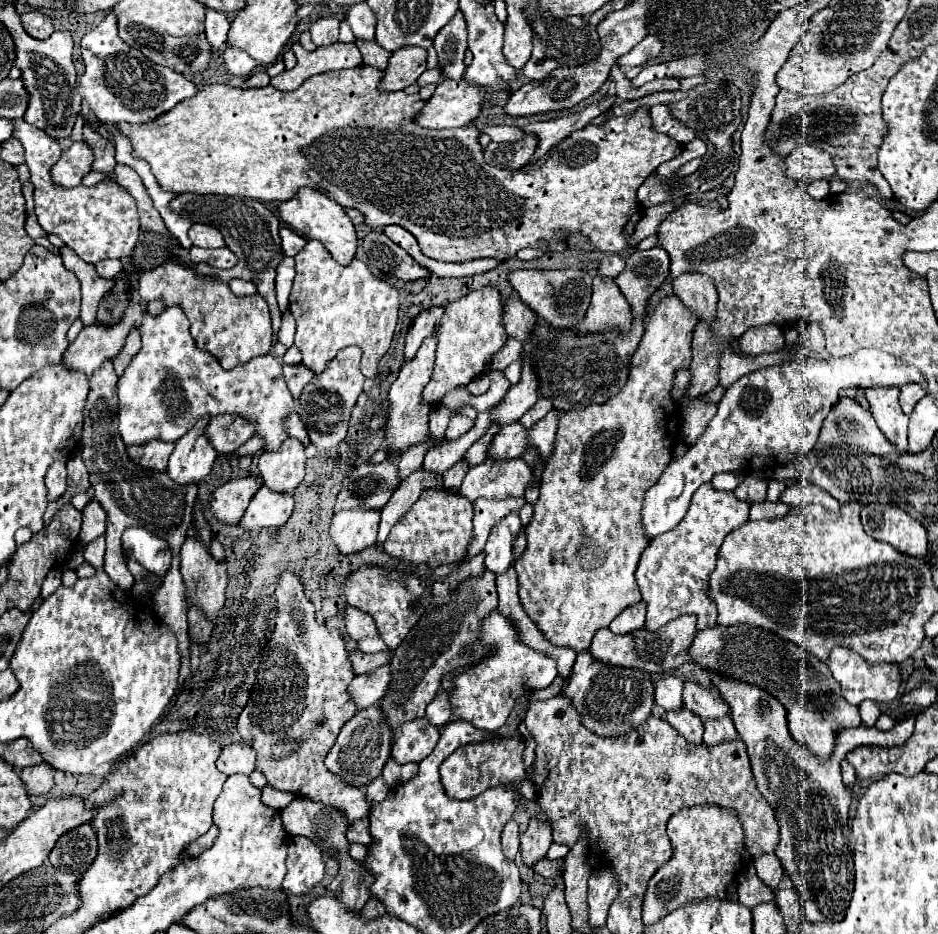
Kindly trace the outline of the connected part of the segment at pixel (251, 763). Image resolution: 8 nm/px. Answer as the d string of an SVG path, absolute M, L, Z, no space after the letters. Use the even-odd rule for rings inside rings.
M245 742L225 746L217 760L217 770L227 776L251 774L255 770L255 750L251 750Z

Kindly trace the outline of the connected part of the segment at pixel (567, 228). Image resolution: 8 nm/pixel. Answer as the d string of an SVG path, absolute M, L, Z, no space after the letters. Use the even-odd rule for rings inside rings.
M361 64L361 66L349 68L349 70L333 70L333 72L311 76L307 82L303 82L303 86L299 86L293 92L281 92L273 86L243 90L243 88L233 88L233 86L227 86L227 84L209 84L209 86L203 86L193 98L187 98L187 100L179 102L171 112L165 112L163 116L157 116L149 124L127 124L127 122L123 122L123 124L101 124L95 118L89 118L87 114L83 118L91 128L101 132L103 136L111 126L117 126L131 140L133 156L141 158L141 160L147 160L147 164L151 166L153 176L159 180L159 186L167 188L167 192L175 192L175 194L199 192L199 194L219 194L219 196L243 196L243 198L255 198L255 200L261 200L261 202L283 202L283 200L289 200L301 186L311 186L319 192L327 192L327 198L335 200L343 208L359 208L365 214L365 218L367 218L365 222L371 228L387 226L387 224L403 226L405 230L409 230L417 238L417 242L421 246L421 252L425 256L429 256L433 260L443 260L443 262L467 262L467 260L477 260L477 258L507 260L507 258L513 258L521 248L541 250L541 248L545 248L545 242L547 242L547 254L557 254L557 252L563 252L567 248L567 242L577 232L581 232L597 252L637 250L637 246L629 244L631 236L635 234L635 226L641 220L641 206L639 206L639 200L637 200L637 188L655 172L655 168L659 164L669 162L683 152L683 144L679 144L671 136L661 134L661 132L655 130L649 108L639 108L639 112L633 112L631 116L617 116L617 118L607 120L601 126L589 124L589 126L573 132L567 140L557 144L557 148L551 150L549 156L541 158L533 166L523 166L519 170L499 170L499 168L493 168L493 166L485 164L483 150L477 142L479 132L475 130L473 124L467 124L463 128L453 128L453 130L427 130L427 128L421 128L421 126L413 124L411 116L415 116L423 108L425 100L421 100L419 94L409 96L405 92L377 92L377 84L379 84L381 76L383 76L381 70Z

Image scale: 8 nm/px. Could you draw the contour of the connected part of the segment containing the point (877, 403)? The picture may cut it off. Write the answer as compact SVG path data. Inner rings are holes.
M869 388L865 390L869 400L869 410L879 426L879 430L887 436L887 440L899 450L907 452L907 416L903 414L897 396L899 388Z

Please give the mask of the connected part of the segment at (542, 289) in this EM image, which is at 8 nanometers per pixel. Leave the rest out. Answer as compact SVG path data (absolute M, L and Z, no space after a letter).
M517 270L511 272L511 286L533 312L555 328L571 328L581 322L591 298L591 274L587 270Z

